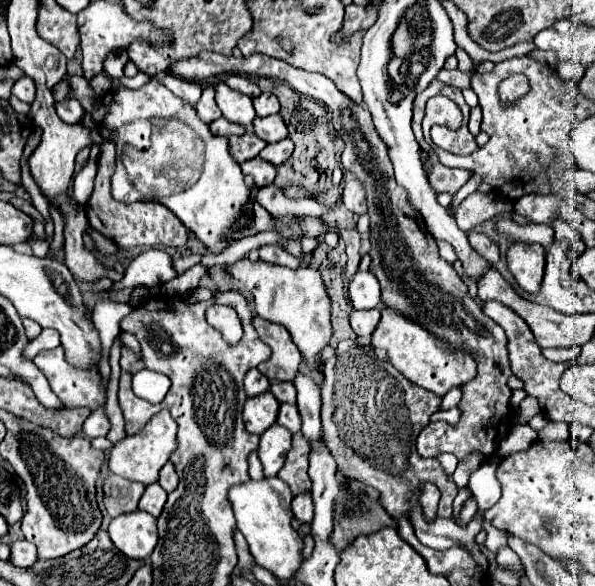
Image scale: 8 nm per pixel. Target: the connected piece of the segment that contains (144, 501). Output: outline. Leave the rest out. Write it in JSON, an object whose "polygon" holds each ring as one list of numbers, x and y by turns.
{"polygon":[[151,483,151,485,147,485,147,489,139,501,139,509,151,513,153,517,159,517,165,501,167,501,167,493,163,489,159,489,159,483]]}

